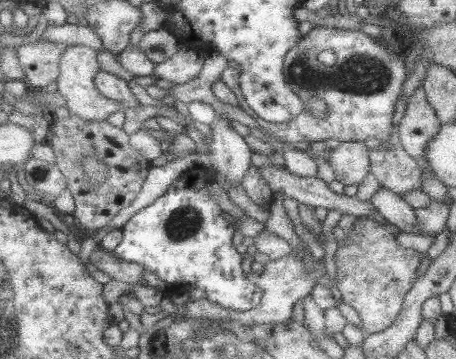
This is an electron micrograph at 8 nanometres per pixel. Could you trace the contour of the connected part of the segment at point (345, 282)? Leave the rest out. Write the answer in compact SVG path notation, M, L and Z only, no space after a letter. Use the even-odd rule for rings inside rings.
M357 217L352 233L336 254L338 287L344 302L356 310L365 334L382 332L401 314L405 296L413 287L423 254L400 247L396 235L368 217Z

